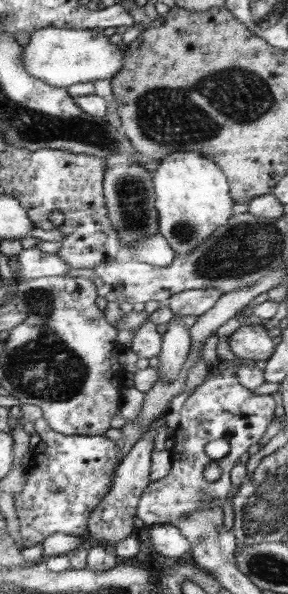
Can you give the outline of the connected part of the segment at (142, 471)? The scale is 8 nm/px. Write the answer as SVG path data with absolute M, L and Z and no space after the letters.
M158 429L148 430L132 446L132 449L127 451L127 454L118 461L118 467L115 469L110 491L92 511L87 531L90 533L90 537L94 537L100 545L109 545L108 547L113 549L113 546L119 541L137 533L134 527L134 517L137 515L139 499L151 482L151 455L154 451L153 447L157 434Z

